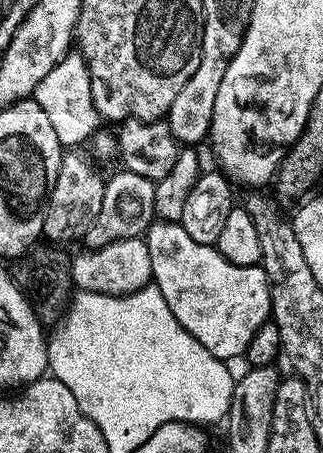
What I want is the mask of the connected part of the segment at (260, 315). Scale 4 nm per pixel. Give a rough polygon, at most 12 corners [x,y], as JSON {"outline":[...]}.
{"outline":[[181,223],[144,240],[153,284],[196,343],[241,358],[272,317],[261,264]]}

